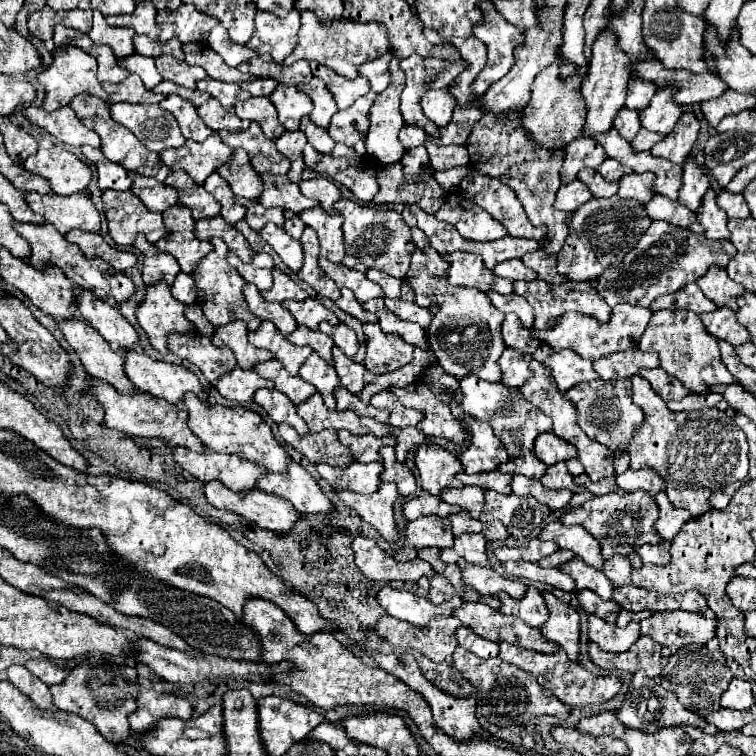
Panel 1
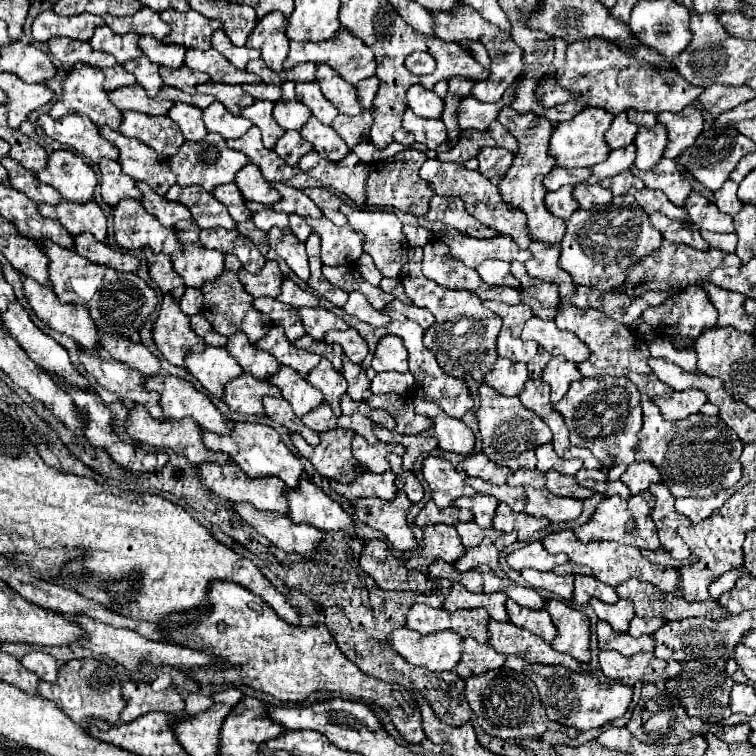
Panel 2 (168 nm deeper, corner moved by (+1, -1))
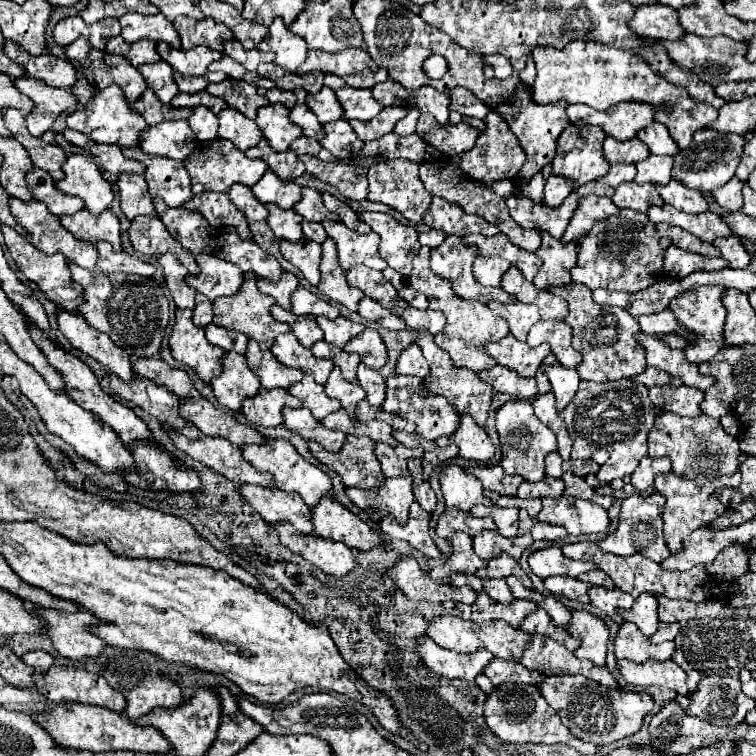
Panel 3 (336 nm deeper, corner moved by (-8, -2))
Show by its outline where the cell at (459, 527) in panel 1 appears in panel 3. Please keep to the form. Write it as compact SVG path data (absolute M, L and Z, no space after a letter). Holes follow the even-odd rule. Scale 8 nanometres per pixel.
M481 530L481 534L473 538L473 548L483 560L489 560L501 552L521 554L527 548L527 542L515 542L513 538L505 538L495 530Z

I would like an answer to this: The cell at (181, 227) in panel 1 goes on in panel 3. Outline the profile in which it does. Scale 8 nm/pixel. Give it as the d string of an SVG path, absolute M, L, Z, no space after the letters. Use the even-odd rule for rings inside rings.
M195 254L195 260L199 274L189 274L185 282L197 292L205 294L209 300L215 300L217 296L231 296L241 286L243 272L235 264L225 262L213 254Z

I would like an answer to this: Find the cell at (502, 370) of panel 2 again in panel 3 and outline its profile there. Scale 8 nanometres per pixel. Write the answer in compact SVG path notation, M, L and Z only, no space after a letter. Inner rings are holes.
M497 364L491 370L479 372L479 378L485 380L487 384L491 384L495 390L505 392L505 394L509 394L513 398L519 398L519 400L533 402L533 398L537 396L537 382L535 382L535 378L523 378L517 372L505 368L501 364Z

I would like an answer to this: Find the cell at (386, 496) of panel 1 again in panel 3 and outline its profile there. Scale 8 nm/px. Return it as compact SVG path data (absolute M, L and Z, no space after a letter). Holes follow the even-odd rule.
M411 504L409 510L409 520L405 524L399 524L391 514L379 520L381 532L389 534L391 538L399 538L409 542L413 548L423 552L427 558L439 558L439 550L429 534L429 514L417 504Z

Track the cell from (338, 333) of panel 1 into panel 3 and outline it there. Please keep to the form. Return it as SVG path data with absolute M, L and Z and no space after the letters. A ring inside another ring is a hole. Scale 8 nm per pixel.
M365 328L359 336L349 340L345 344L347 352L357 352L361 356L361 362L367 364L369 368L379 370L387 362L387 348L373 328Z

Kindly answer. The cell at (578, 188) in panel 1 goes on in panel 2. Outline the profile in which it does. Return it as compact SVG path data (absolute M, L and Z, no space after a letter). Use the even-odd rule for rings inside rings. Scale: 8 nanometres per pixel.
M560 187L558 191L548 193L544 199L544 205L552 215L560 217L562 221L566 221L578 209L576 201L572 199L572 187Z

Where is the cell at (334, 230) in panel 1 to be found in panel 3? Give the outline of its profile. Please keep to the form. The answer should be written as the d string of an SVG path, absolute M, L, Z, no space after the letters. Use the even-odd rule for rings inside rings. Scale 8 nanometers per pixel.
M325 220L321 222L323 228L327 230L327 236L331 236L337 244L337 258L339 266L343 270L355 268L355 266L369 266L373 270L383 270L387 268L387 262L379 254L379 236L375 232L369 234L359 234L351 228L347 228L341 222Z

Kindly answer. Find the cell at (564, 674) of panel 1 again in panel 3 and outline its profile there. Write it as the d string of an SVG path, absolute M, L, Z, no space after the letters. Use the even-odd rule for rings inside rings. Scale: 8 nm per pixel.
M581 674L545 676L539 690L547 704L551 704L551 708L555 708L555 712L561 716L563 724L571 730L571 734L595 746L609 744L619 738L635 734L641 728L645 714L649 714L653 708L653 700L647 692L605 688Z

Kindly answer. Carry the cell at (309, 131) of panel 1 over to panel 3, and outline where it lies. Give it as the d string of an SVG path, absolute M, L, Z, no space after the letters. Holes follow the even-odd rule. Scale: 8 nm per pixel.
M345 118L323 124L323 130L325 130L325 138L321 140L321 146L327 148L339 160L355 158L357 152L363 148L363 142L357 138L357 134L353 132L353 128Z

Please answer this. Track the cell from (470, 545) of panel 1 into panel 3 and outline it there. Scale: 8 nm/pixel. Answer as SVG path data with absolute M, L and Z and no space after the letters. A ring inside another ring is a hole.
M501 554L501 556L497 556L497 558L491 558L491 560L487 562L487 566L483 566L483 568L479 568L479 570L475 572L477 578L505 578L505 576L511 576L511 574L517 576L525 586L531 588L529 576L521 570L519 562L517 562L515 558L511 558L509 554Z

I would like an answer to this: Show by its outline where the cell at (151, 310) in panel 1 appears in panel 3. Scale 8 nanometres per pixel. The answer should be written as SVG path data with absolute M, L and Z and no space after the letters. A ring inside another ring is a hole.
M177 310L177 318L169 336L171 356L185 366L191 366L203 382L219 376L219 360L223 358L223 348L207 342L203 328L195 326L191 320L191 310Z

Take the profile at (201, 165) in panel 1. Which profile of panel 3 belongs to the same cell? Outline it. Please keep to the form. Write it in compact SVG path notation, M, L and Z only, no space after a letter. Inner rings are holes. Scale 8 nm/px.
M215 138L209 142L197 142L197 148L183 160L185 170L191 176L191 186L193 192L227 192L235 182L245 184L245 186L253 186L267 170L267 164L261 160L251 160L247 158L241 150L237 150L233 146L231 140L223 140L223 138Z

